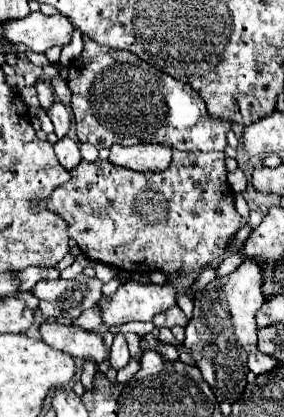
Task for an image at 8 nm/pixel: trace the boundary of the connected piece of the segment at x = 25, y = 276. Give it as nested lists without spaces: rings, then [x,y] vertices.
[[[50,267],[50,269],[24,269],[18,273],[18,279],[20,279],[20,291],[30,291],[38,281],[42,279],[58,279],[60,277],[60,271],[56,267]]]

